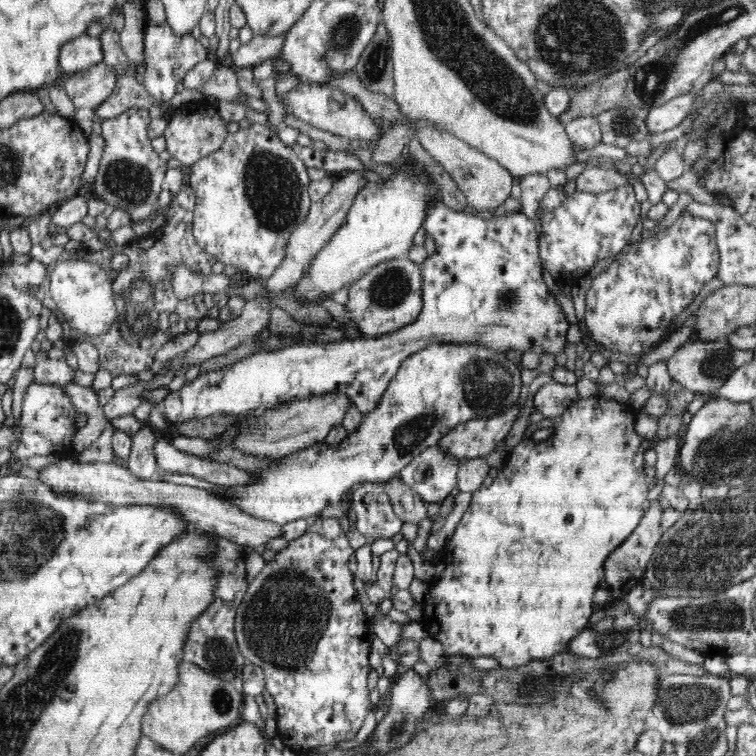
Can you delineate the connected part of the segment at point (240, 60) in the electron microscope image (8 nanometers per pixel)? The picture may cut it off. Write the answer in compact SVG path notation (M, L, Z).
M286 33L278 36L253 35L247 44L241 45L238 52L232 55L233 68L244 68L260 65L273 60L281 52Z

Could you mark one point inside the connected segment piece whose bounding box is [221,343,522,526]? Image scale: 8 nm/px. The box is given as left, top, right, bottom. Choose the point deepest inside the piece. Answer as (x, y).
(444, 385)

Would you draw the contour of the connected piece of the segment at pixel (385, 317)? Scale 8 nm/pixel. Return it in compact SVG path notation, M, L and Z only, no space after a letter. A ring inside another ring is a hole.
M407 259L394 260L394 262L382 262L376 268L371 267L357 281L346 288L348 292L347 319L354 320L358 330L361 332L361 338L380 337L382 335L393 333L403 326L409 325L415 321L422 308L421 297L421 271L418 264Z

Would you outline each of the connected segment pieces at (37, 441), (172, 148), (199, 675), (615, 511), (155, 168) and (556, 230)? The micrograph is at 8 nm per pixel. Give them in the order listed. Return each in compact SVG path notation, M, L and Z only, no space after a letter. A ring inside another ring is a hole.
M32 383L27 387L26 393L23 397L22 417L20 418L21 440L20 454L24 454L22 458L28 459L37 456L54 455L57 458L74 457L76 451L72 447L72 438L76 432L76 416L78 411L74 408L72 400L64 393L64 388L58 385L36 384Z
M192 103L190 108L180 108L168 122L164 130L166 150L180 161L181 166L192 166L199 158L218 150L226 140L228 123L222 120L218 111L206 112L200 103Z
M184 660L179 662L179 677L178 684L169 693L149 702L141 718L141 732L174 755L183 755L200 738L216 730L235 727L240 722L240 703L244 695L232 682L220 680L207 674L202 667Z
M594 398L579 399L565 414L555 418L545 418L539 423L530 424L526 433L518 446L506 452L506 460L498 470L498 476L494 478L488 487L480 486L476 489L471 498L468 509L463 514L456 531L450 542L442 550L445 571L441 576L429 586L425 596L424 616L420 621L424 624L425 630L436 640L442 643L447 657L462 656L470 660L479 656L494 656L503 668L519 668L534 660L546 660L552 658L554 654L564 652L568 642L582 630L589 626L588 620L594 612L594 592L598 586L603 586L604 562L606 558L617 550L640 525L640 520L644 516L647 506L647 494L650 490L646 484L646 474L644 472L644 453L649 448L654 448L650 441L641 438L635 430L636 416L624 410L626 404L608 399L608 406L600 408L596 405ZM540 429L555 429L554 435L541 442L536 442L532 435Z
M132 106L118 114L116 118L108 118L101 121L101 135L105 140L103 155L100 158L99 169L90 195L100 199L108 205L112 205L114 210L124 210L128 214L132 224L138 220L150 219L152 206L159 198L160 186L165 180L166 164L160 160L160 153L154 150L150 137L148 137L148 124L151 118L148 109Z
M631 184L598 194L576 191L572 196L567 196L566 201L554 210L544 211L540 218L539 257L541 264L555 278L574 275L580 278L588 274L598 260L618 255L626 248L626 244L630 242L630 236L640 220L640 203L635 198Z

